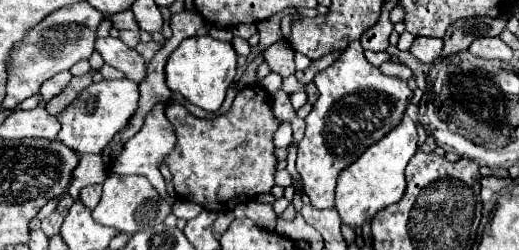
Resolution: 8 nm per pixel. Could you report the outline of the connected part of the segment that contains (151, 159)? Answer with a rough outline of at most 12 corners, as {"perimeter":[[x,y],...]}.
{"perimeter":[[155,103],[141,131],[111,165],[117,175],[143,175],[167,197],[159,167],[177,141],[167,103]]}

